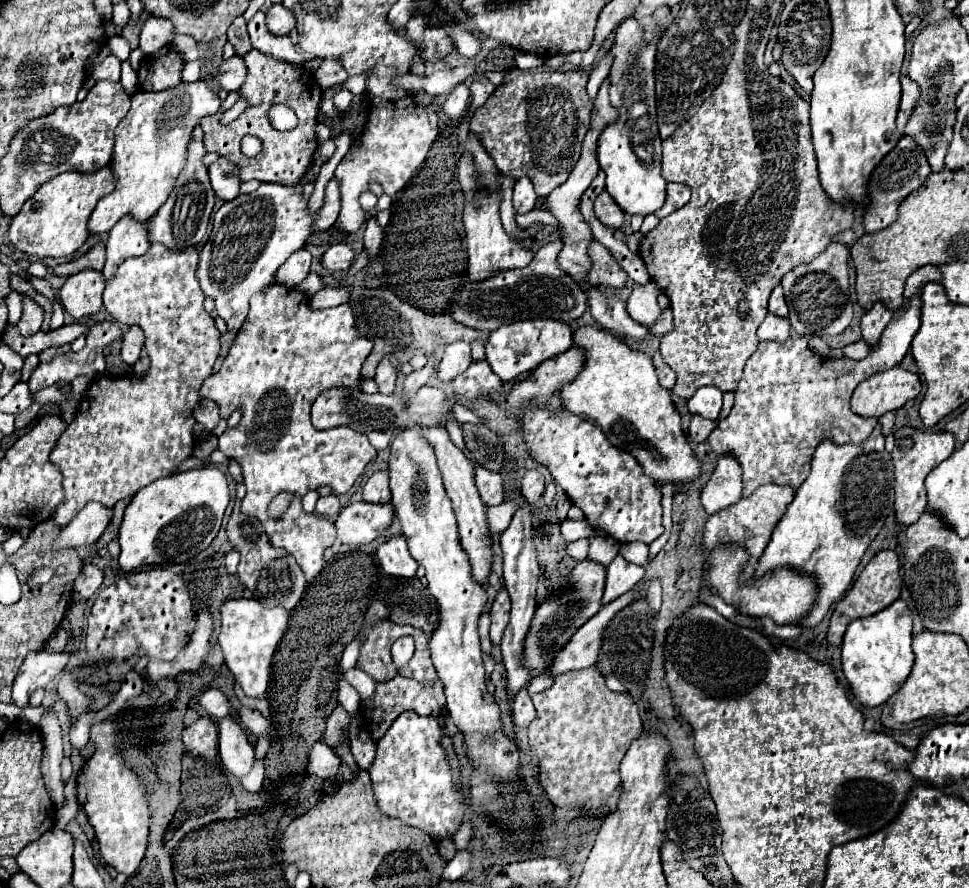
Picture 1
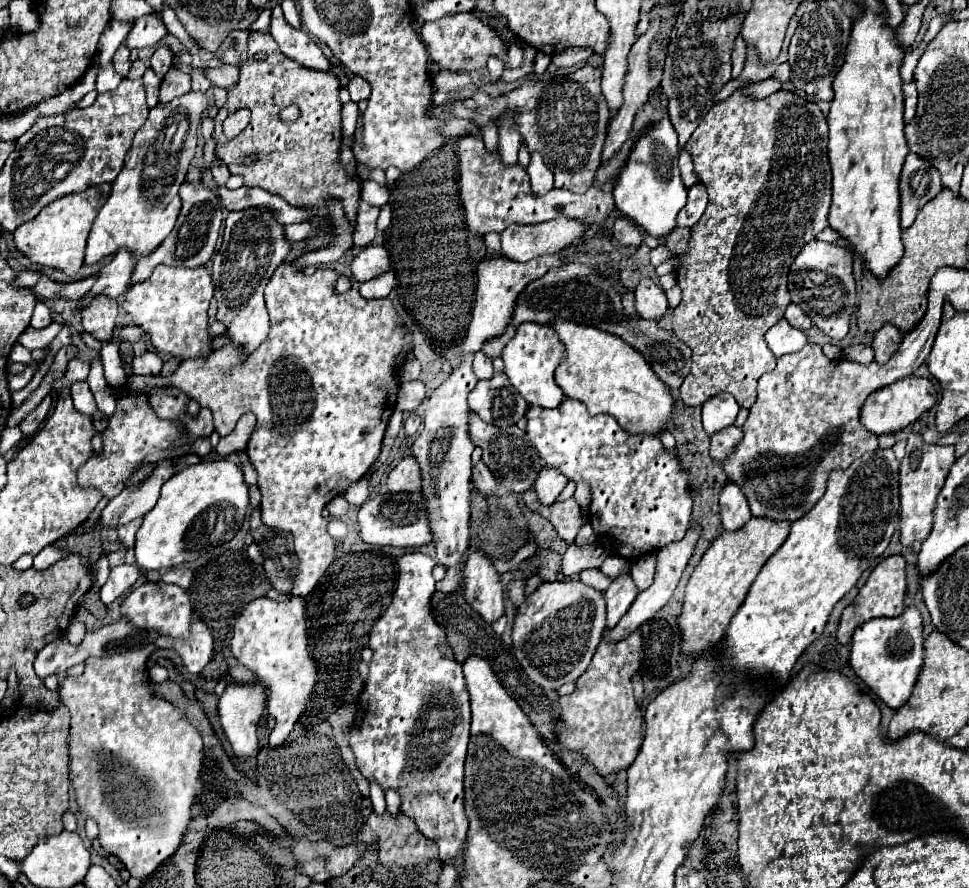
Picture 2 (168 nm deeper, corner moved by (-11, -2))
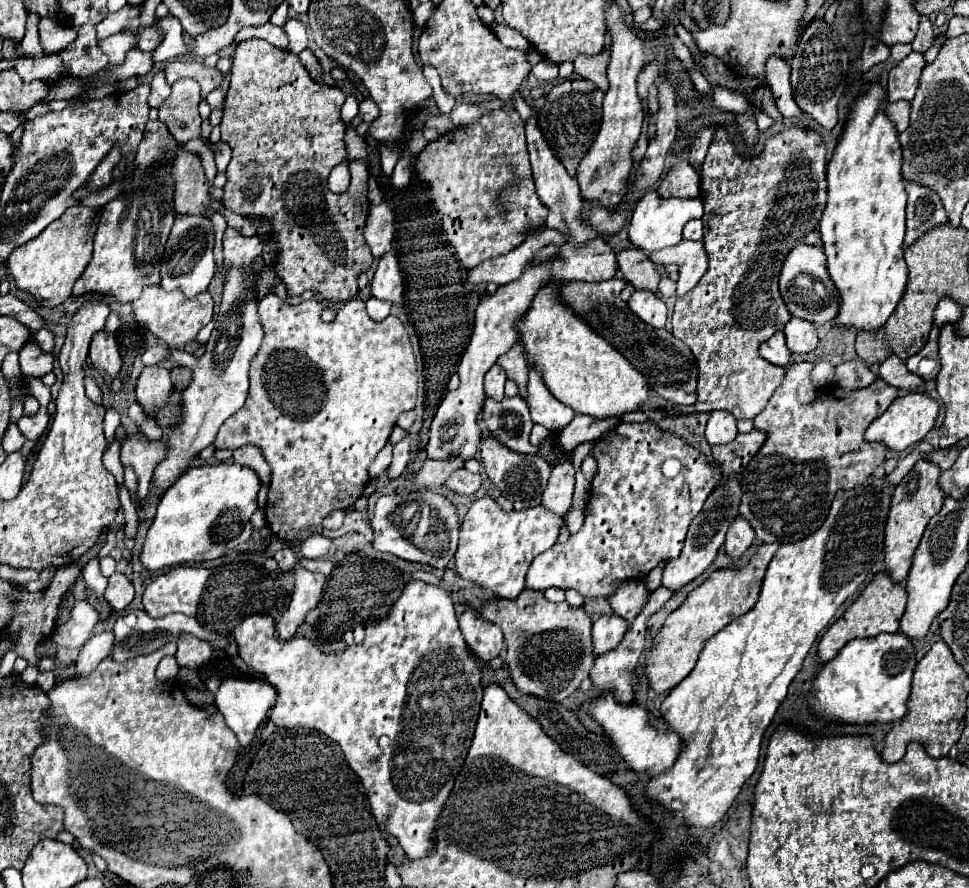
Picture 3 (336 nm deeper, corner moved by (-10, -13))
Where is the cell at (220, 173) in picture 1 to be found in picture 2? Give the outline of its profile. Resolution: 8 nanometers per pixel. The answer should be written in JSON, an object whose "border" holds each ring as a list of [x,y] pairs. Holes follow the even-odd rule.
{"border":[[[218,158],[214,160],[214,164],[212,164],[212,176],[214,176],[214,180],[216,180],[216,184],[218,186],[226,186],[226,182],[228,182],[228,178],[232,176],[230,172],[228,172],[228,168],[224,166],[224,162],[218,162]]]}

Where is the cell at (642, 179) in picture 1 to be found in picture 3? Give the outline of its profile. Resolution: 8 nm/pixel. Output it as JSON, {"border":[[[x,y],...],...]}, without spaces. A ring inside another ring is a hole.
{"border":[[[645,193],[645,197],[637,203],[637,209],[633,211],[633,219],[629,225],[629,241],[633,247],[643,249],[647,253],[663,247],[673,247],[681,241],[681,231],[687,221],[701,219],[704,215],[704,205],[701,198],[682,199],[669,198],[661,199],[657,193]]]}

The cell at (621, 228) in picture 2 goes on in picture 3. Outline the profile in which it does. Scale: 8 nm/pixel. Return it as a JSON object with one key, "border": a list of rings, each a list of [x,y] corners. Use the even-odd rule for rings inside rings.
{"border":[[[625,249],[619,253],[619,269],[625,275],[625,279],[635,289],[647,289],[651,293],[657,293],[657,283],[661,279],[657,267],[647,259],[647,253],[641,253],[641,249]]]}

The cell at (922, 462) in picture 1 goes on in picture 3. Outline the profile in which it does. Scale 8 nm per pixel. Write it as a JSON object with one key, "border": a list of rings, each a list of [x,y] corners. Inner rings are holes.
{"border":[[[917,461],[915,469],[895,487],[891,497],[891,509],[885,523],[885,539],[883,539],[883,553],[885,553],[885,565],[887,573],[893,579],[893,583],[901,583],[909,569],[911,569],[911,557],[923,537],[923,531],[933,515],[937,515],[943,507],[943,491],[937,485],[937,479],[941,475],[941,469],[935,463],[929,461]]]}

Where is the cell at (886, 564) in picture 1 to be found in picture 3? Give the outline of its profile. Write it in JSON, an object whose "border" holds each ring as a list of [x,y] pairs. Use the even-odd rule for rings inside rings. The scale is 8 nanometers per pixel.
{"border":[[[877,573],[873,577],[873,581],[861,591],[857,601],[823,635],[823,639],[819,641],[819,647],[817,647],[817,661],[827,663],[829,659],[833,659],[839,653],[839,649],[847,641],[851,641],[855,637],[877,637],[881,633],[895,633],[899,629],[899,619],[905,613],[905,601],[907,601],[905,589],[901,585],[895,585],[887,573]]]}

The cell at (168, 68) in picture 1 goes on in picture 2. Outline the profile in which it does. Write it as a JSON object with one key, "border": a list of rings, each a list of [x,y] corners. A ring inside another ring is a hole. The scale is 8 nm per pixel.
{"border":[[[170,66],[168,74],[164,76],[162,86],[160,86],[160,102],[168,102],[186,92],[190,92],[190,74],[182,72],[176,66]]]}

